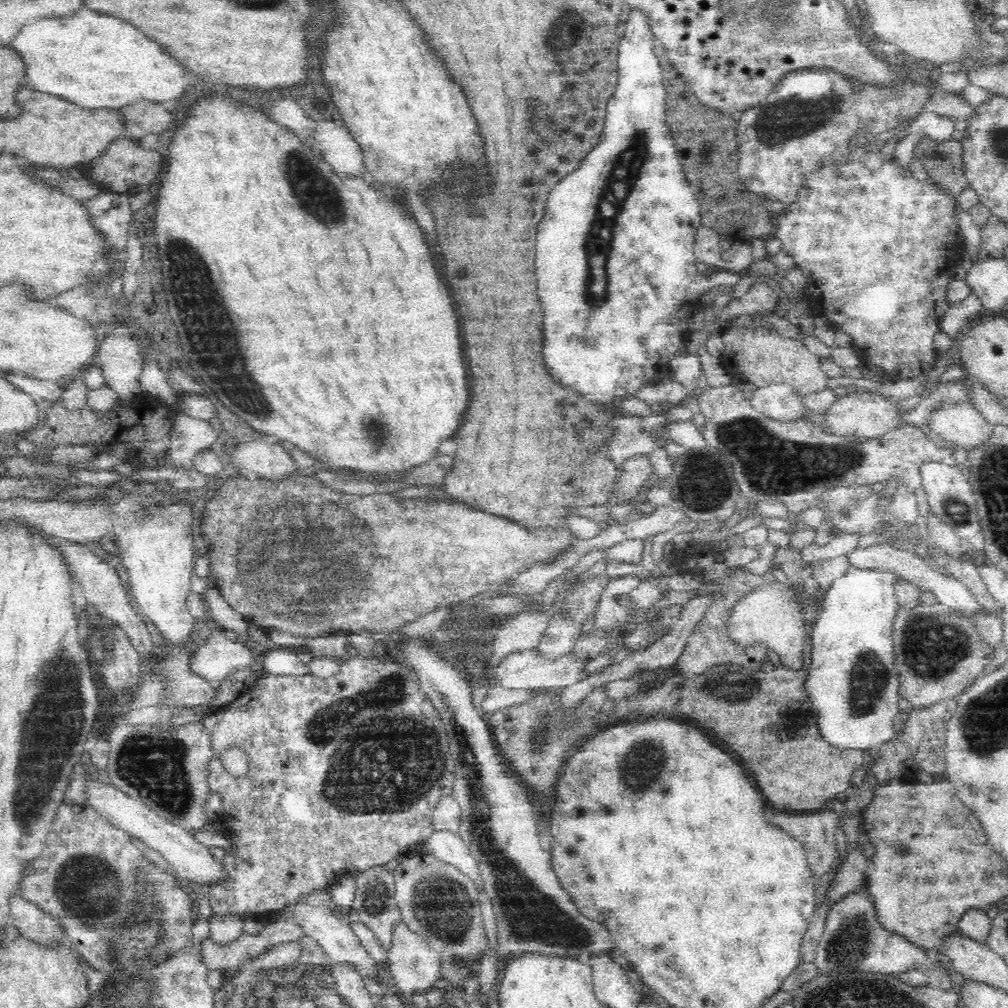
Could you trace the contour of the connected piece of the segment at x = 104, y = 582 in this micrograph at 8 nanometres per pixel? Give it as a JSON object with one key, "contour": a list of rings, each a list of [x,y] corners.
{"contour":[[[52,537],[52,542],[59,545],[66,559],[68,559],[68,567],[70,567],[72,577],[77,582],[80,582],[84,598],[86,598],[88,604],[91,604],[97,610],[99,616],[108,617],[118,622],[119,626],[126,631],[132,645],[138,649],[143,658],[147,658],[154,648],[152,634],[150,634],[146,622],[138,616],[138,612],[128,602],[126,592],[120,585],[116,569],[107,562],[100,560],[82,544],[64,541],[61,537]]]}

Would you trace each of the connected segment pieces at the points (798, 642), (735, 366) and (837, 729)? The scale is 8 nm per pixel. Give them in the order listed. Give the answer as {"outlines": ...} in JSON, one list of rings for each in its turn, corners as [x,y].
{"outlines":[[[[785,583],[770,584],[768,588],[758,588],[750,596],[740,599],[732,610],[727,629],[732,639],[743,645],[762,641],[780,655],[785,669],[796,671],[803,668],[801,657],[806,636],[804,628],[804,610],[799,606],[804,600],[804,591],[796,592],[795,586]]],[[[736,324],[723,328],[724,348],[722,365],[728,374],[742,382],[752,382],[756,387],[787,384],[798,394],[807,395],[828,387],[828,376],[820,369],[820,357],[806,349],[804,343],[794,338],[776,336],[772,330],[757,327],[750,331]]],[[[856,567],[850,568],[844,576],[837,578],[832,582],[829,589],[823,596],[823,600],[820,604],[820,610],[818,610],[818,616],[816,616],[816,622],[812,626],[812,630],[809,632],[810,640],[812,642],[812,649],[810,658],[810,666],[806,669],[807,675],[804,681],[805,691],[807,692],[812,706],[814,706],[814,713],[818,714],[816,718],[817,727],[822,738],[834,746],[834,748],[842,748],[842,750],[861,750],[861,751],[876,751],[881,749],[884,744],[893,740],[897,733],[894,729],[898,719],[898,700],[900,700],[899,680],[900,675],[895,665],[895,652],[893,649],[891,630],[896,620],[896,612],[899,604],[895,597],[895,580],[900,577],[897,574],[891,572],[884,572],[883,570],[874,569],[860,569]]]]}

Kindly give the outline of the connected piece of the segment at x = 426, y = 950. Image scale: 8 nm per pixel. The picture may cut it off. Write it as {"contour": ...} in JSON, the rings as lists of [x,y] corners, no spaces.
{"contour":[[[400,922],[395,928],[392,948],[388,951],[388,955],[389,966],[386,969],[390,973],[396,991],[406,999],[412,994],[425,995],[440,986],[443,978],[440,952],[432,950],[428,941],[420,934],[412,932],[406,923]]]}

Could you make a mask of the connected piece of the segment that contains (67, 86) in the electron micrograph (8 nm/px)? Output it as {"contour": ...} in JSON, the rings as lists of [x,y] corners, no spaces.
{"contour":[[[78,8],[70,16],[50,16],[40,18],[34,24],[24,24],[9,42],[6,48],[14,50],[24,62],[25,86],[38,92],[46,92],[46,95],[72,101],[84,108],[119,110],[124,105],[144,99],[162,103],[164,100],[178,98],[188,86],[188,80],[184,80],[182,76],[184,68],[138,28],[118,18],[102,16],[86,8]]]}

